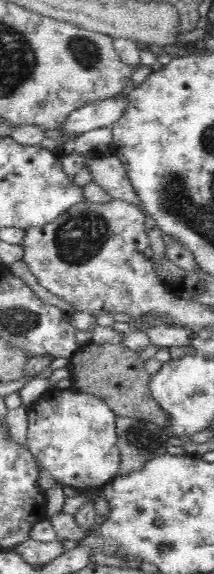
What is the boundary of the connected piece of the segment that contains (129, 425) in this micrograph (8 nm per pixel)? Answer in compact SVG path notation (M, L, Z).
M126 416L117 417L118 447L120 448L120 465L117 470L118 476L127 476L135 471L143 470L146 462L163 456L167 453L167 447L176 440L170 435L168 429L161 425L149 422L145 419L131 418Z

